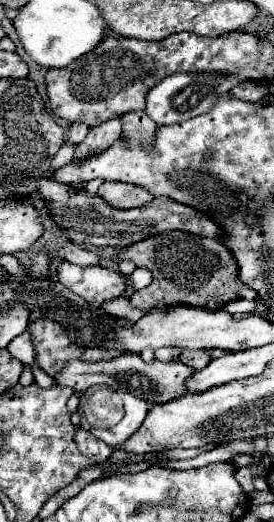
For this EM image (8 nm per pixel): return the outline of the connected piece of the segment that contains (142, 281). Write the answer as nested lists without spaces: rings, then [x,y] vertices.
[[[135,269],[129,277],[127,277],[127,285],[135,291],[145,289],[151,283],[151,273],[147,269]]]

